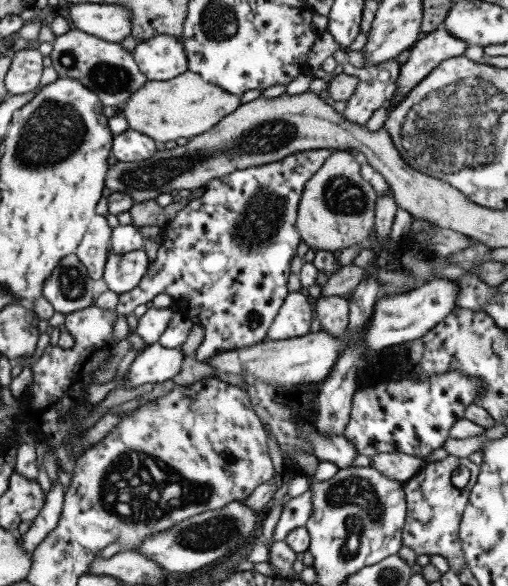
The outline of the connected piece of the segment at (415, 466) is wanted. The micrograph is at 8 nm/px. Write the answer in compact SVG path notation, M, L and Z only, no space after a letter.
M401 452L377 453L370 459L373 468L402 483L411 479L427 464L424 458Z

